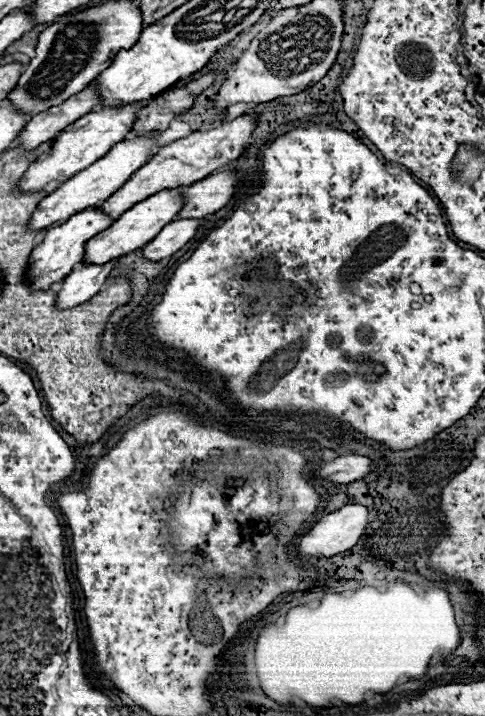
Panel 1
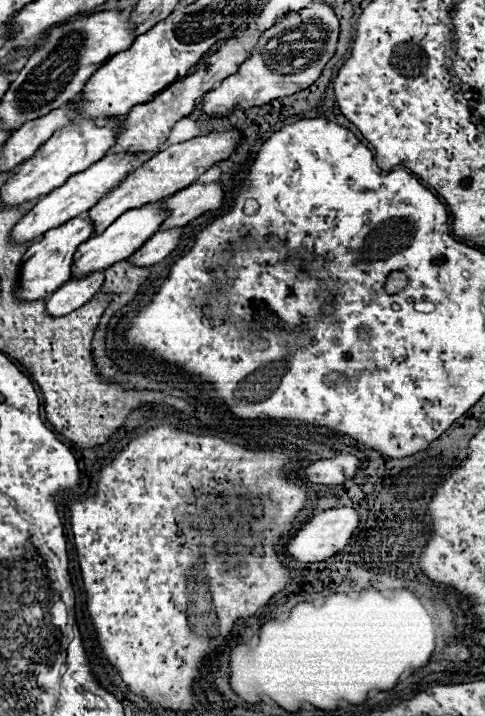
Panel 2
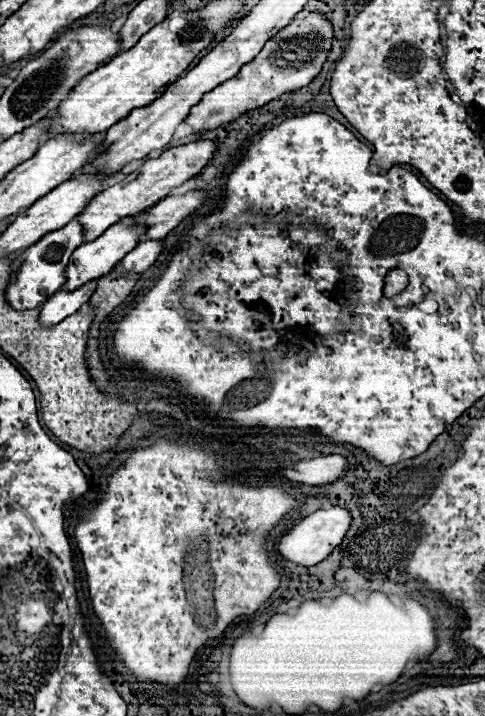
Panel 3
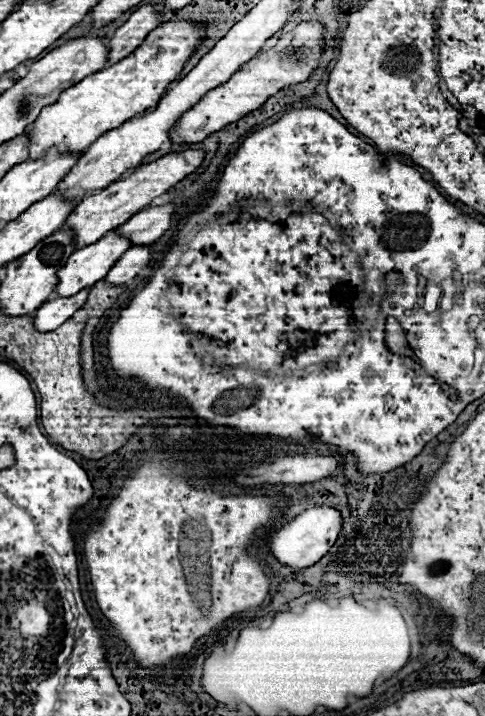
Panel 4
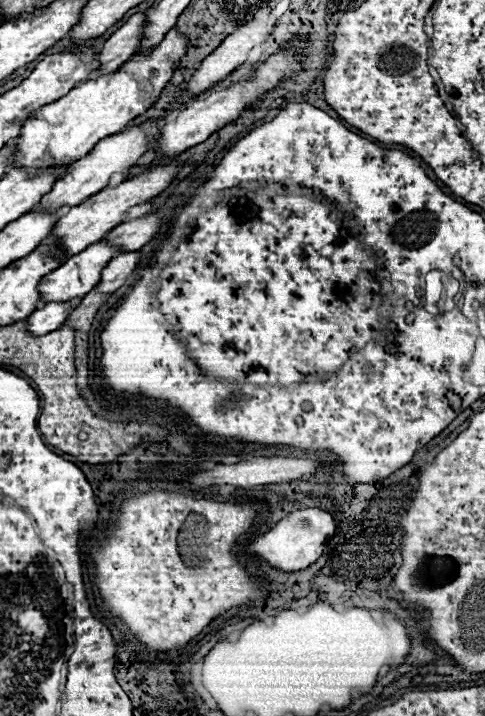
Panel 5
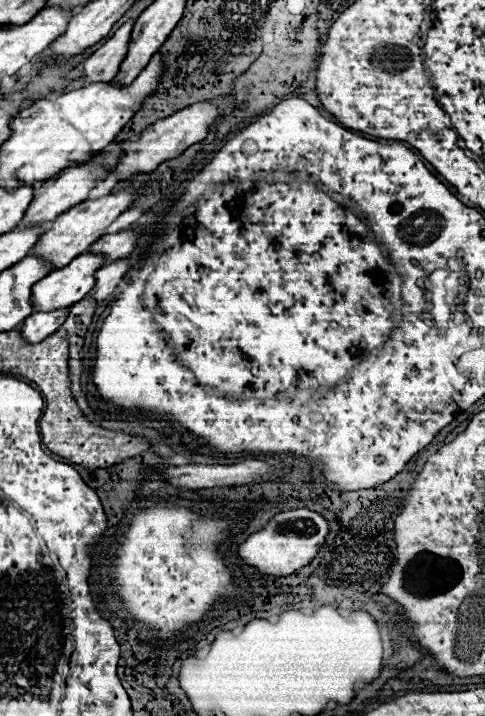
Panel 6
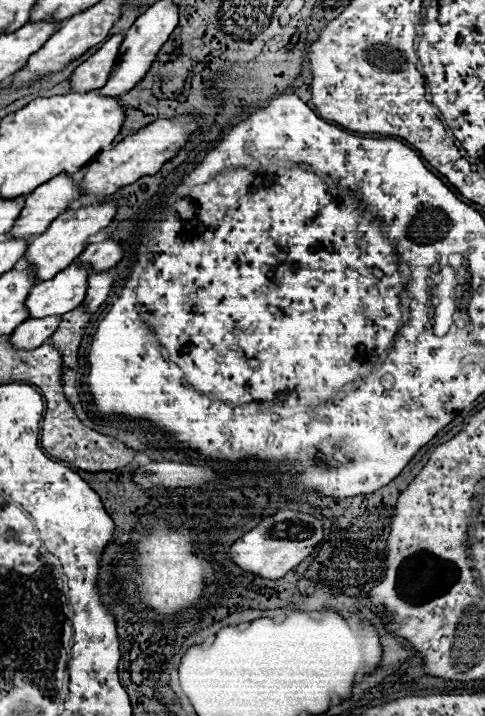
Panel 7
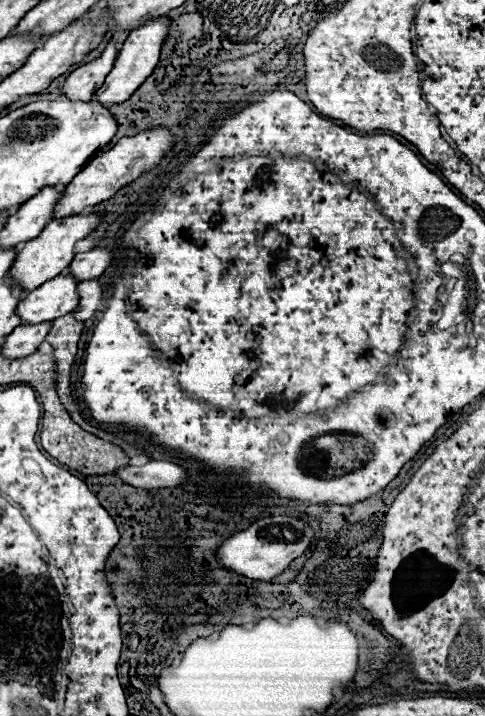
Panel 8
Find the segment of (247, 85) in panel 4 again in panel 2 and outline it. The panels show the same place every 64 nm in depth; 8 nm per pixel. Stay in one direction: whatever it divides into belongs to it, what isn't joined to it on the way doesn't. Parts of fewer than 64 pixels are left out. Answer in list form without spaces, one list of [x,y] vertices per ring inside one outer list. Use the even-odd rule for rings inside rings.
[[[312,2],[306,10],[284,16],[284,20],[278,20],[272,28],[264,30],[252,54],[238,66],[238,72],[224,78],[220,88],[210,90],[204,96],[204,112],[208,116],[226,116],[234,106],[262,106],[264,102],[272,102],[308,88],[312,82],[316,82],[316,78],[320,78],[328,60],[334,56],[338,34],[340,22],[334,8],[324,2]]]

